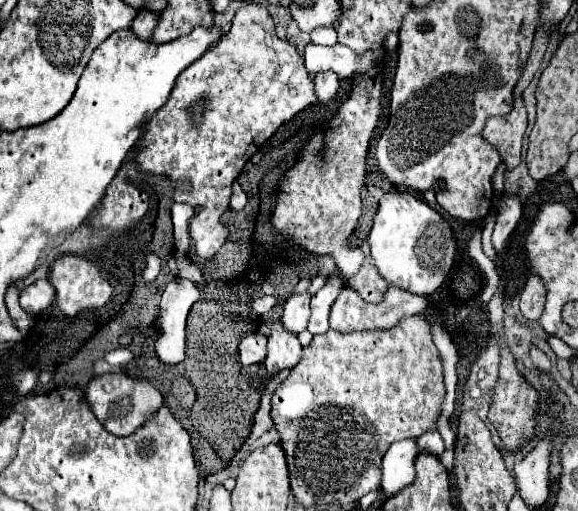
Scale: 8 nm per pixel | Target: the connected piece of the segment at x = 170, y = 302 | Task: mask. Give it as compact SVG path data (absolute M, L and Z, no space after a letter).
M180 278L180 282L170 282L160 300L158 314L158 338L156 338L156 358L174 366L186 358L186 316L192 304L200 298L194 282Z

